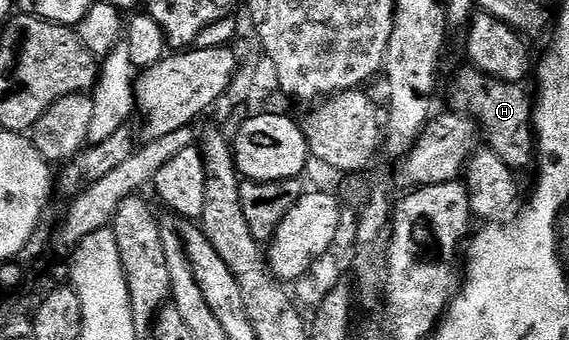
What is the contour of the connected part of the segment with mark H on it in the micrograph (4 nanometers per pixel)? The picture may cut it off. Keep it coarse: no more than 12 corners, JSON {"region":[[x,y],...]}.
{"region":[[467,65],[448,108],[472,117],[488,148],[520,171],[534,164],[532,100],[522,84]]}

